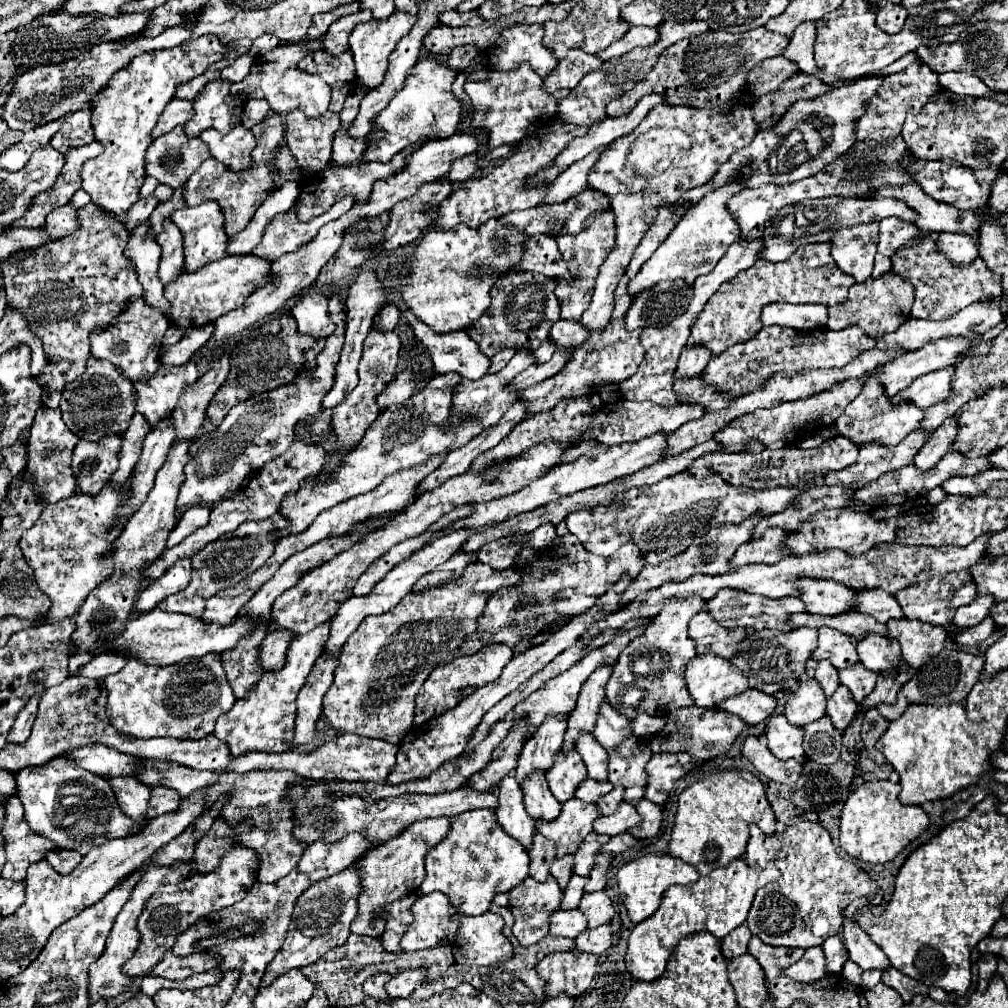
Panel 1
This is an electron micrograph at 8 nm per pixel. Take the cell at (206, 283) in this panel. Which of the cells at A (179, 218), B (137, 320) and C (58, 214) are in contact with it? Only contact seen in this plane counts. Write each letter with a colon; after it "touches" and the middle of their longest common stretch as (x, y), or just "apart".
A: touches (204, 265)
B: touches (167, 317)
C: apart

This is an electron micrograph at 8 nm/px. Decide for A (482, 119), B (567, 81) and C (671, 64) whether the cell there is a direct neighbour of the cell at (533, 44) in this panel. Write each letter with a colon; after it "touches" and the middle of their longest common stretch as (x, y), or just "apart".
A: touches (516, 67)
B: touches (552, 69)
C: apart

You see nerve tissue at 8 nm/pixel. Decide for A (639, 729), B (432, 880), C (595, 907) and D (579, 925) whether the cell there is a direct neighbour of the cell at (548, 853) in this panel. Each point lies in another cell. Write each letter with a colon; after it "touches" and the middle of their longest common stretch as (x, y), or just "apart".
A: apart
B: touches (529, 862)
C: apart
D: apart

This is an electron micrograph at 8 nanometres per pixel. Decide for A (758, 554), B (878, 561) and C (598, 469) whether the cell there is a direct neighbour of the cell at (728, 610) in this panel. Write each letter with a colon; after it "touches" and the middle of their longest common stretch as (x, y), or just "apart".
A: apart
B: touches (751, 593)
C: apart

